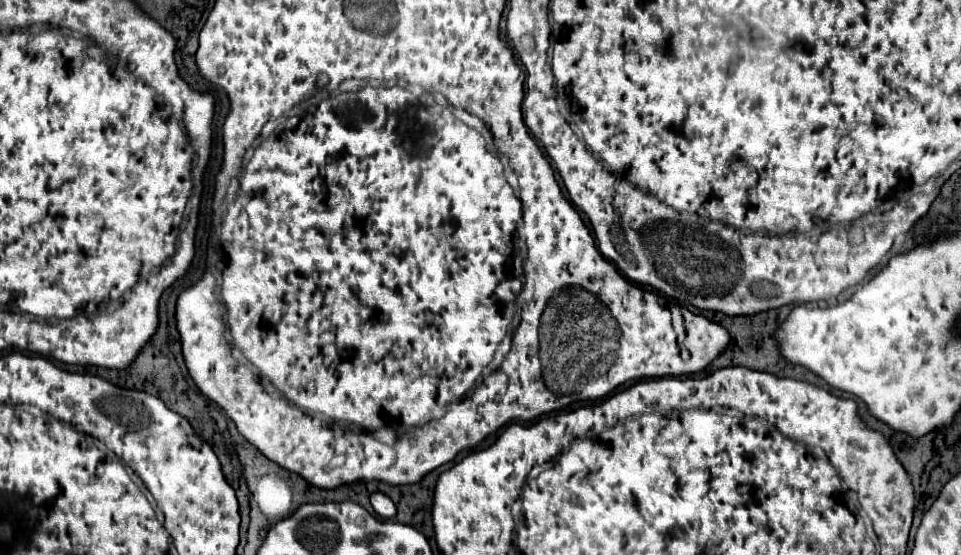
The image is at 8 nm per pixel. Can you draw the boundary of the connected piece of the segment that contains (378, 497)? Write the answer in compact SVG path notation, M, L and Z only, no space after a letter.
M377 492L377 494L371 494L371 504L373 504L375 512L377 512L381 518L385 518L385 520L389 520L389 518L395 516L395 504L391 502L389 496L379 494L379 492Z

